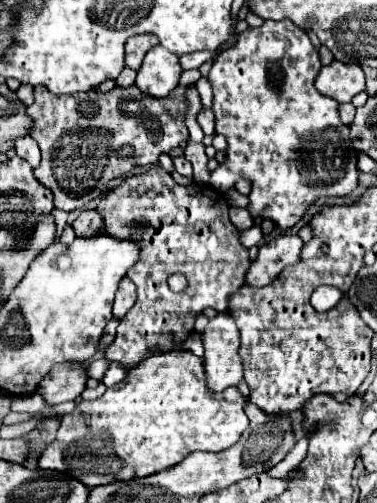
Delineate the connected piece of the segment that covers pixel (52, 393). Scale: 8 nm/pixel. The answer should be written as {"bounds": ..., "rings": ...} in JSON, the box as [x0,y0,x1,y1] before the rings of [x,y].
{"bounds":[37,364,87,404],"rings":[[[59,364],[59,368],[53,368],[51,376],[45,376],[39,384],[37,394],[41,394],[47,404],[61,404],[79,398],[85,390],[85,382],[87,376],[81,364],[79,368],[63,368],[63,364]]]}

